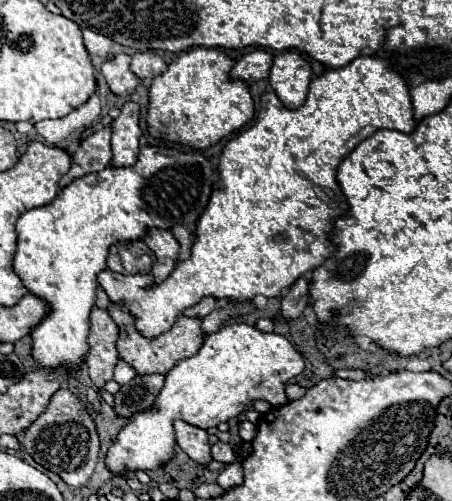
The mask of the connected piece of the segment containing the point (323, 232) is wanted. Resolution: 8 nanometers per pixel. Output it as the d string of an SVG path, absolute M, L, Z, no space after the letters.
M377 56L355 58L345 68L327 70L311 80L309 94L299 110L285 108L275 92L267 92L261 98L261 108L253 124L231 138L221 152L217 188L213 188L213 196L209 196L209 204L195 224L195 242L189 260L177 262L175 270L163 282L155 282L151 274L123 276L113 270L103 270L99 285L113 304L123 306L133 316L137 332L145 338L157 338L167 332L183 310L195 306L205 296L213 296L215 300L227 298L231 302L253 300L257 294L265 298L281 296L297 278L309 274L335 252L329 232L333 220L347 212L347 200L337 184L337 168L361 140L381 128L411 132L415 120L403 76L387 60Z

